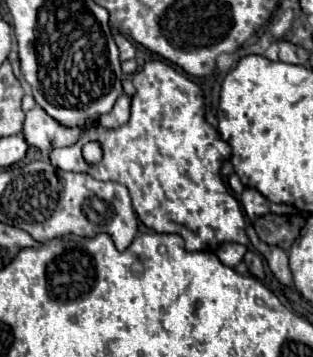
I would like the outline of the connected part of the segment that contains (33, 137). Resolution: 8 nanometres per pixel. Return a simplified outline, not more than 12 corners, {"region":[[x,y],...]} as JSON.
{"region":[[39,105],[25,115],[25,141],[39,151],[73,145],[83,129],[59,125]]}

